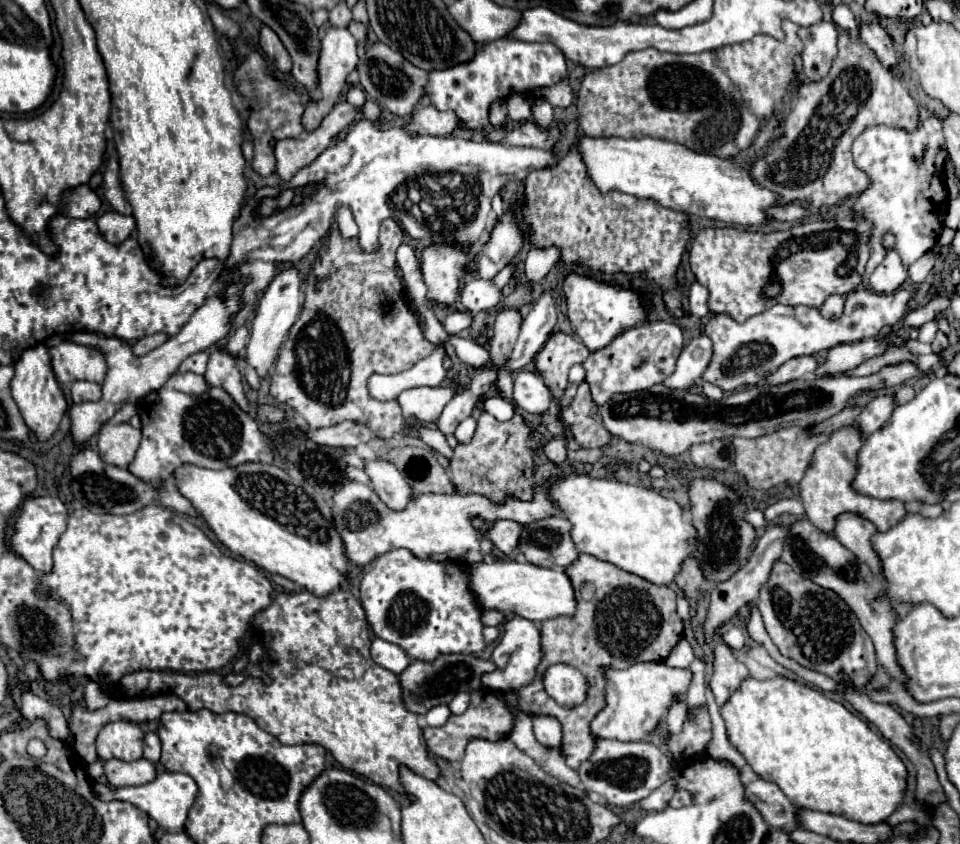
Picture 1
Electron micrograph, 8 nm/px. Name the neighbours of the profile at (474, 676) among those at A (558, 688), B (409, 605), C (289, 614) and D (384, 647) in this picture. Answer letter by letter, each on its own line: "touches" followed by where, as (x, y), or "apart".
A: apart
B: touches (444, 655)
C: touches (403, 698)
D: touches (405, 668)

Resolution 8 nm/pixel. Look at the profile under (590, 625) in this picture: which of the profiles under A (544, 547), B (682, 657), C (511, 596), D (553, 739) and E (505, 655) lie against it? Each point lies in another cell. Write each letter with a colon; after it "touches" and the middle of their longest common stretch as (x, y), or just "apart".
A: touches (574, 561)
B: touches (673, 648)
C: touches (575, 599)
D: touches (556, 720)
E: touches (539, 662)

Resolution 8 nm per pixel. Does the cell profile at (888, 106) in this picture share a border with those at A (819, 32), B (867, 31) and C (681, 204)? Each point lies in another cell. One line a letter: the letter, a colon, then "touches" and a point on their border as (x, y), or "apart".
A: touches (831, 62)
B: touches (877, 56)
C: touches (765, 186)

